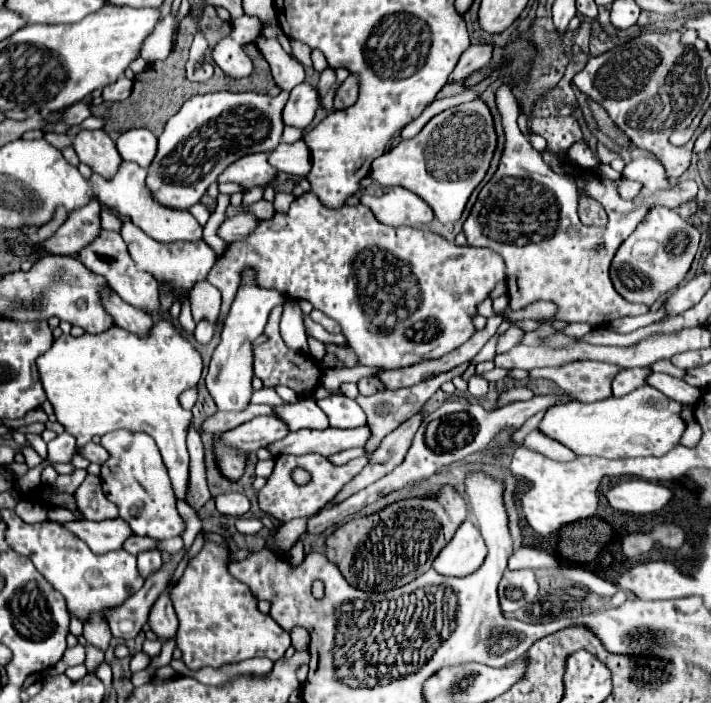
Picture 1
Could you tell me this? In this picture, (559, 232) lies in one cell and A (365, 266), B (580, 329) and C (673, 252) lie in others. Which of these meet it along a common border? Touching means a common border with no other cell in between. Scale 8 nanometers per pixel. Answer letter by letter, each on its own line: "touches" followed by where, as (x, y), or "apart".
A: touches (496, 252)
B: touches (587, 322)
C: touches (621, 244)

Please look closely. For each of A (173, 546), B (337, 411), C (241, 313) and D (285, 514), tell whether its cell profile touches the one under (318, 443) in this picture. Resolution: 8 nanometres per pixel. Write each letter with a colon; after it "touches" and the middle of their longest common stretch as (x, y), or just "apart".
A: apart
B: touches (347, 428)
C: apart
D: touches (302, 454)

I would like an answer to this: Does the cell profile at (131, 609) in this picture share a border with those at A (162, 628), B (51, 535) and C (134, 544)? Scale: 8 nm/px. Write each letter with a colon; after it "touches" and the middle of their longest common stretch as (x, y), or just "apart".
A: touches (153, 604)
B: touches (127, 598)
C: apart

